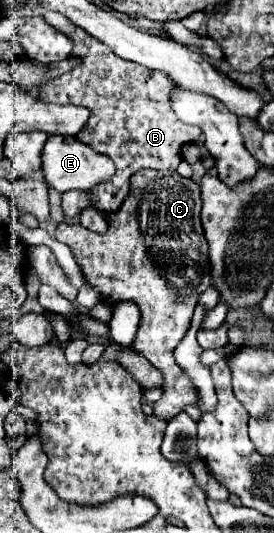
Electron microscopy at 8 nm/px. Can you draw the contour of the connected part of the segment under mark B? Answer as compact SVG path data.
M92 37L90 41L76 39L74 53L70 57L80 59L80 65L52 79L46 89L38 89L38 97L50 103L82 105L90 111L86 125L78 131L78 141L94 147L96 153L108 155L116 165L116 173L110 183L88 189L92 207L108 217L110 213L118 211L126 199L132 173L138 169L176 171L182 161L182 145L196 143L202 131L194 125L182 123L170 109L170 93L176 85L172 77L166 77L166 73L120 59Z

